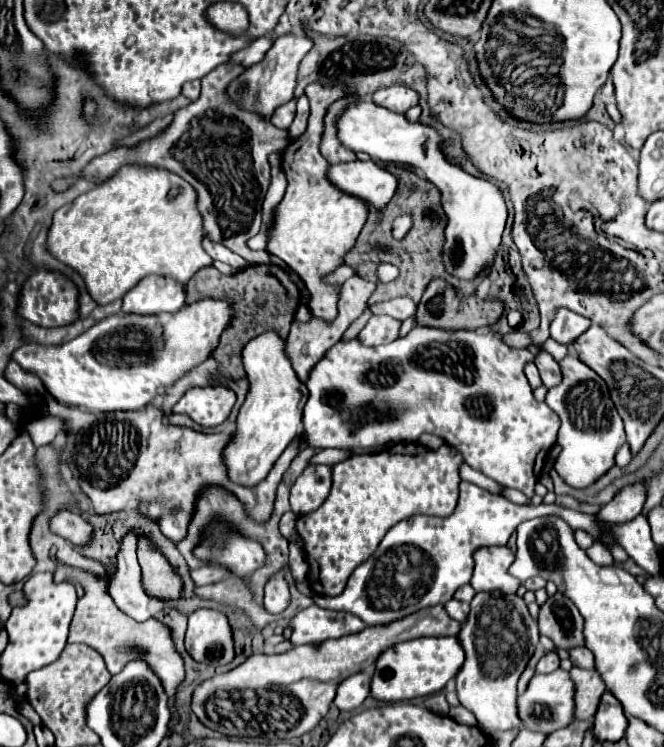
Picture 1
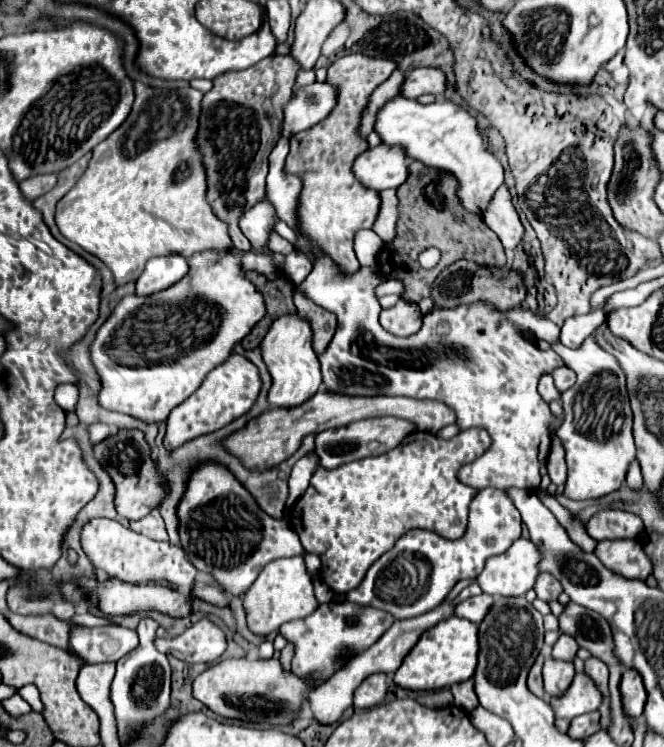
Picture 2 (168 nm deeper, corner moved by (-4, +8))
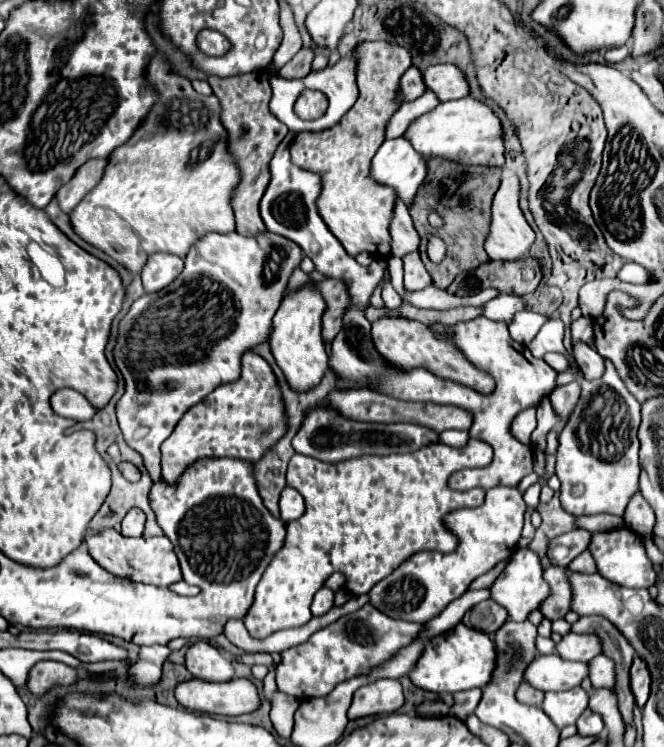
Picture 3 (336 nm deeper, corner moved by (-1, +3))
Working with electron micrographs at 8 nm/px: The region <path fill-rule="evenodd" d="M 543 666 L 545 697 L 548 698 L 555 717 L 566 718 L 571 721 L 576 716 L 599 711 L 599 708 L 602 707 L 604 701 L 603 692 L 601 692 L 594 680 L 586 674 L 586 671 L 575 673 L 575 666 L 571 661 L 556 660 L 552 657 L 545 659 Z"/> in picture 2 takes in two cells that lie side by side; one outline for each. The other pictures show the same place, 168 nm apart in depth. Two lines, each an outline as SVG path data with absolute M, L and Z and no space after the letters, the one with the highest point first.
M555 658L545 659L543 665L543 686L545 697L558 699L568 690L575 675L575 666L571 661L556 660Z
M586 671L575 673L572 684L562 697L548 699L555 717L573 720L576 716L599 711L604 701L603 692Z

